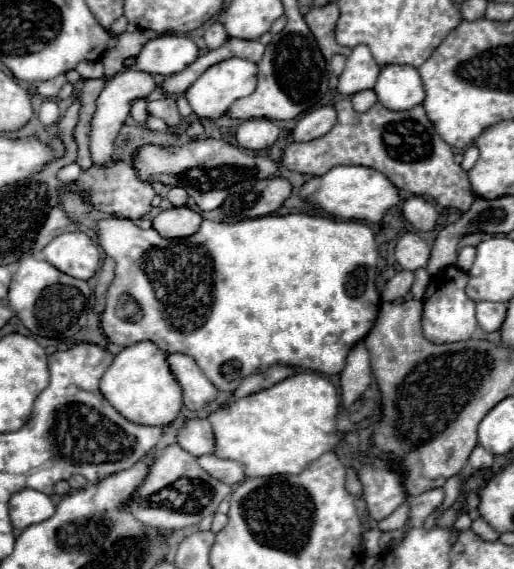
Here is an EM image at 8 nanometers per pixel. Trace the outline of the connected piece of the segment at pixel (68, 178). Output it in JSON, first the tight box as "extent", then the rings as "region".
{"extent":[57,164,81,184],"region":[[[69,164],[69,166],[61,168],[61,170],[59,170],[59,174],[57,174],[57,178],[59,178],[59,182],[61,182],[61,184],[77,182],[77,178],[79,178],[79,176],[81,176],[81,170],[79,170],[79,166],[75,166],[75,164]]]}

